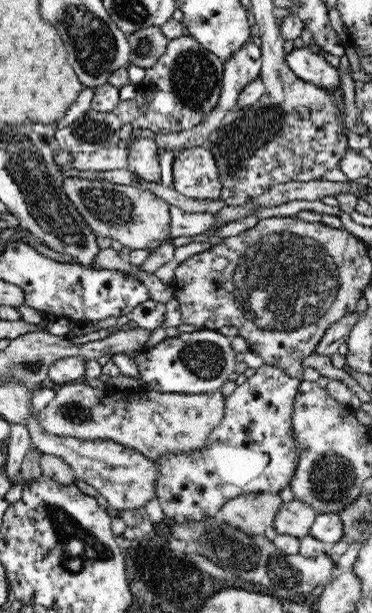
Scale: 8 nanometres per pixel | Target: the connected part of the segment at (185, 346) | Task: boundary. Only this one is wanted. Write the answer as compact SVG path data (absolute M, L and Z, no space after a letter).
M196 330L189 334L179 334L177 338L165 338L154 348L144 348L134 357L135 363L146 386L157 392L176 392L177 394L207 394L220 390L221 385L229 381L229 376L235 372L236 353L231 347L232 339L215 330Z

